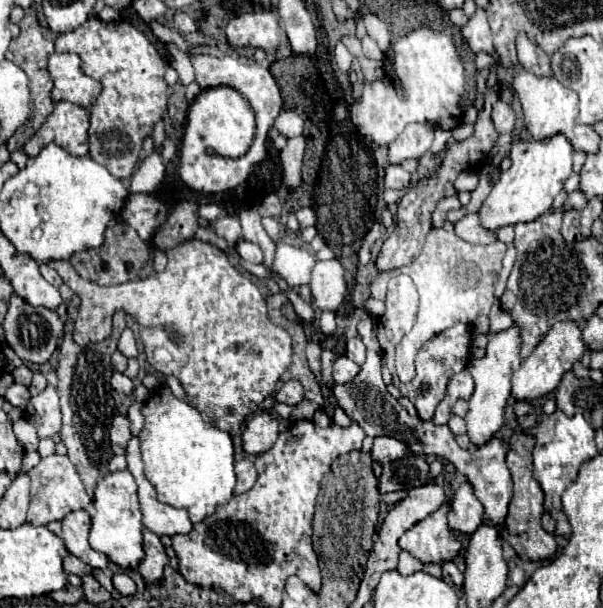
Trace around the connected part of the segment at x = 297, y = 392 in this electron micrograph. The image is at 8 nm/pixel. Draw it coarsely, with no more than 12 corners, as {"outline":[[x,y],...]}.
{"outline":[[287,381],[275,395],[277,403],[299,405],[303,401],[303,385]]}

